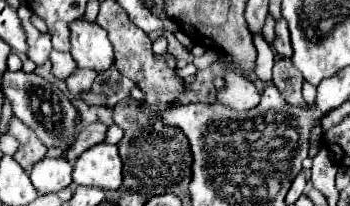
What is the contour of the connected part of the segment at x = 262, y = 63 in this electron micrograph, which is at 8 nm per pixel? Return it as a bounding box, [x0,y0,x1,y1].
[253,33,274,82]

